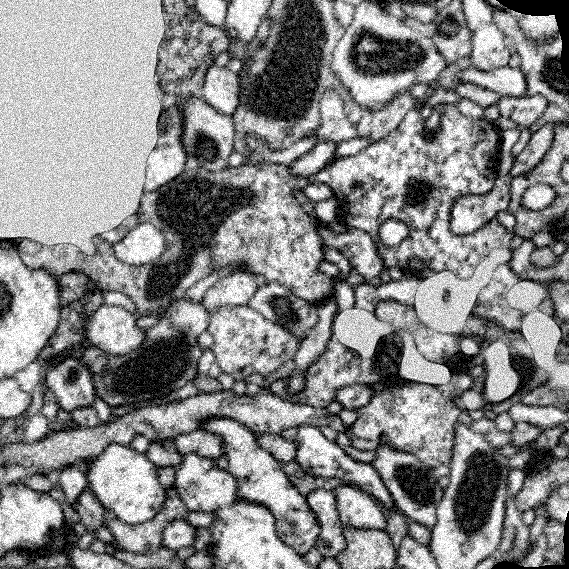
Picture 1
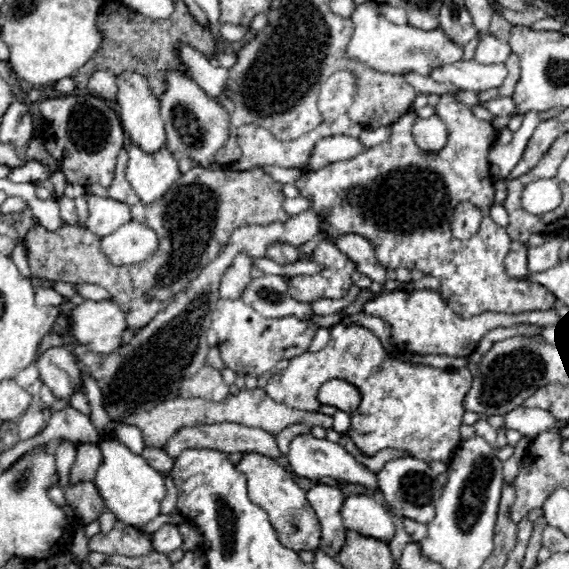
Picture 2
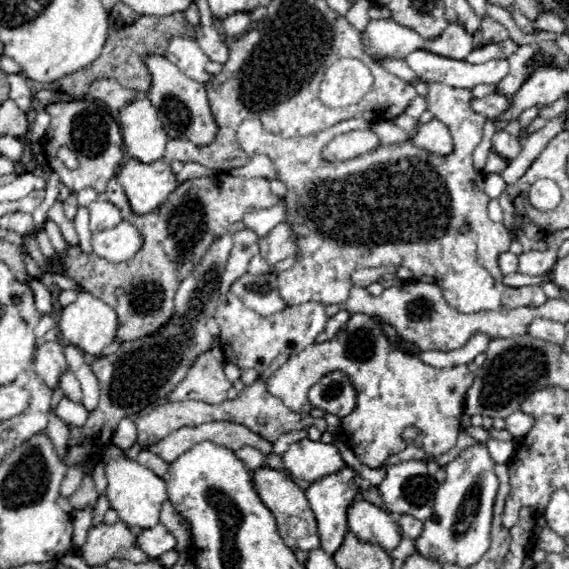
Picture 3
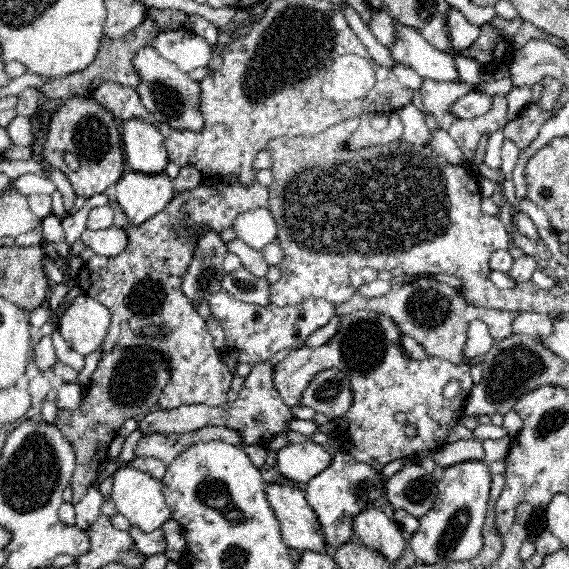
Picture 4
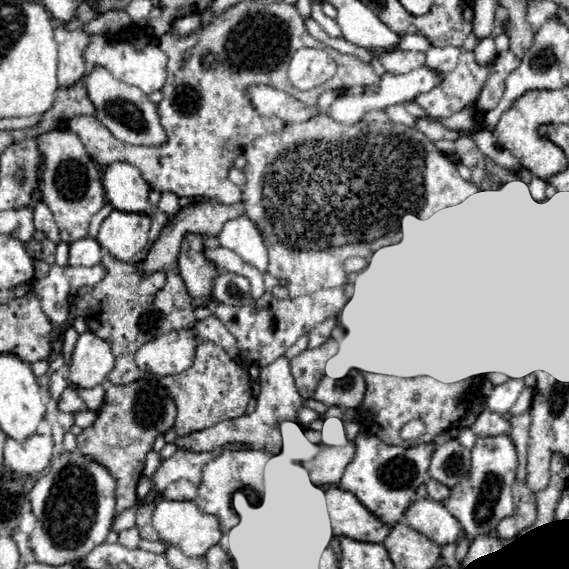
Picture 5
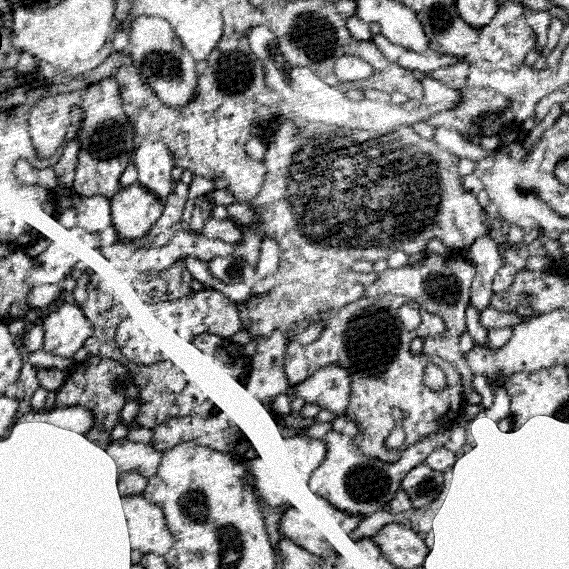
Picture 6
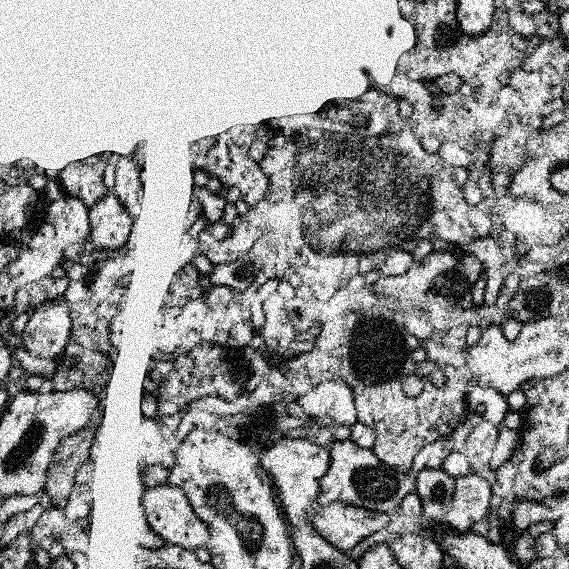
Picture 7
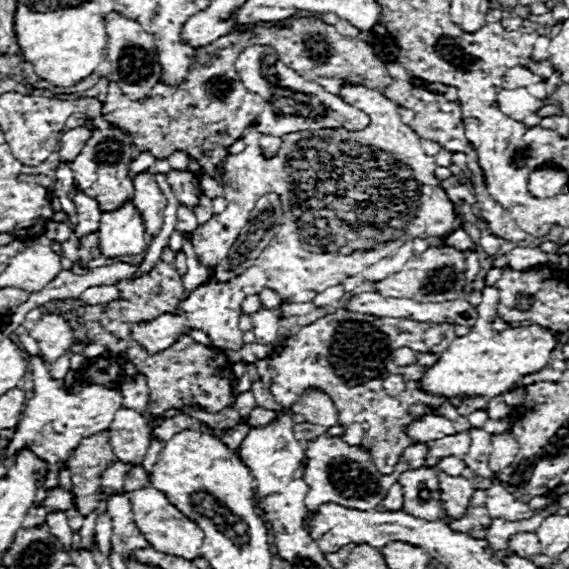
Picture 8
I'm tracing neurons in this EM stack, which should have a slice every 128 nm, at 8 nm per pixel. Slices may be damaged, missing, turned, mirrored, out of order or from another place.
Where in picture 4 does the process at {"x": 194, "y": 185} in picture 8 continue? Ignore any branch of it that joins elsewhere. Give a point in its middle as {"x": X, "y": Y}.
{"x": 202, "y": 280}

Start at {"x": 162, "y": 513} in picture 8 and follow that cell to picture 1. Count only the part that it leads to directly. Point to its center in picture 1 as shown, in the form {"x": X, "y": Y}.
{"x": 127, "y": 483}

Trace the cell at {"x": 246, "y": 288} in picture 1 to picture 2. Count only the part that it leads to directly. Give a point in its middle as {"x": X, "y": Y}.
{"x": 233, "y": 282}

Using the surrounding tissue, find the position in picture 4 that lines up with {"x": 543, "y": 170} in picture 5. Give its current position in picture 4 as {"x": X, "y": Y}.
{"x": 559, "y": 218}

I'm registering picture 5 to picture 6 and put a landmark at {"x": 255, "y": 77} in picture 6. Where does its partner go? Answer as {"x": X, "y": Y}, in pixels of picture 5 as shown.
{"x": 208, "y": 100}

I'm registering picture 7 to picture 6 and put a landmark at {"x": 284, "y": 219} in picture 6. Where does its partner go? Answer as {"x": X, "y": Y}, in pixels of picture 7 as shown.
{"x": 289, "y": 227}

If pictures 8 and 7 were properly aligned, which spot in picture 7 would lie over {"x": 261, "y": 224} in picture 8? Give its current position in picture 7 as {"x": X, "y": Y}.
{"x": 277, "y": 224}

